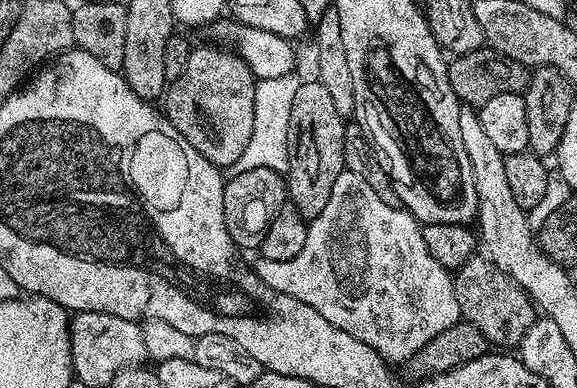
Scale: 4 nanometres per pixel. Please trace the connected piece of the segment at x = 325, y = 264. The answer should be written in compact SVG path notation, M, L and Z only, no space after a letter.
M346 169L338 176L338 180L334 180L334 192L330 192L330 201L327 202L326 208L322 208L318 217L308 222L306 244L302 244L302 252L298 252L298 256L294 256L294 260L285 262L266 260L261 257L257 257L255 261L256 274L267 286L274 288L274 292L282 292L286 296L314 308L314 312L318 312L318 316L322 316L325 320L330 320L330 324L334 324L334 328L338 328L342 332L350 332L350 336L354 336L354 340L362 340L362 344L366 344L371 350L378 352L380 357L389 364L407 363L408 359L418 353L423 346L430 344L430 340L434 340L434 336L438 336L438 332L446 332L446 328L461 321L460 305L452 283L453 275L446 268L442 268L442 264L438 264L438 260L434 260L434 256L430 256L421 223L417 222L409 210L386 204L386 200L381 200L378 192L374 192L374 188L370 188L370 184L366 184L366 180L362 180L362 176L354 176L354 172Z

